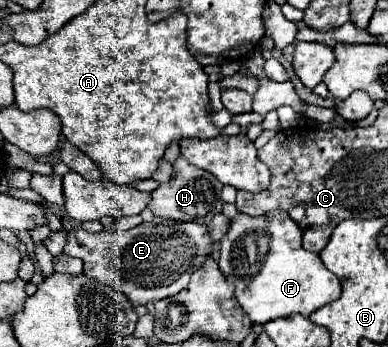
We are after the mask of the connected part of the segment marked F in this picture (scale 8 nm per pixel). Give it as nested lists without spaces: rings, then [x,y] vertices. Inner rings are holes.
[[[271,211],[259,217],[237,213],[229,233],[221,239],[219,267],[235,285],[235,297],[253,323],[267,323],[277,317],[301,313],[309,317],[319,307],[341,295],[341,283],[317,253],[301,247],[301,229],[285,211]]]

